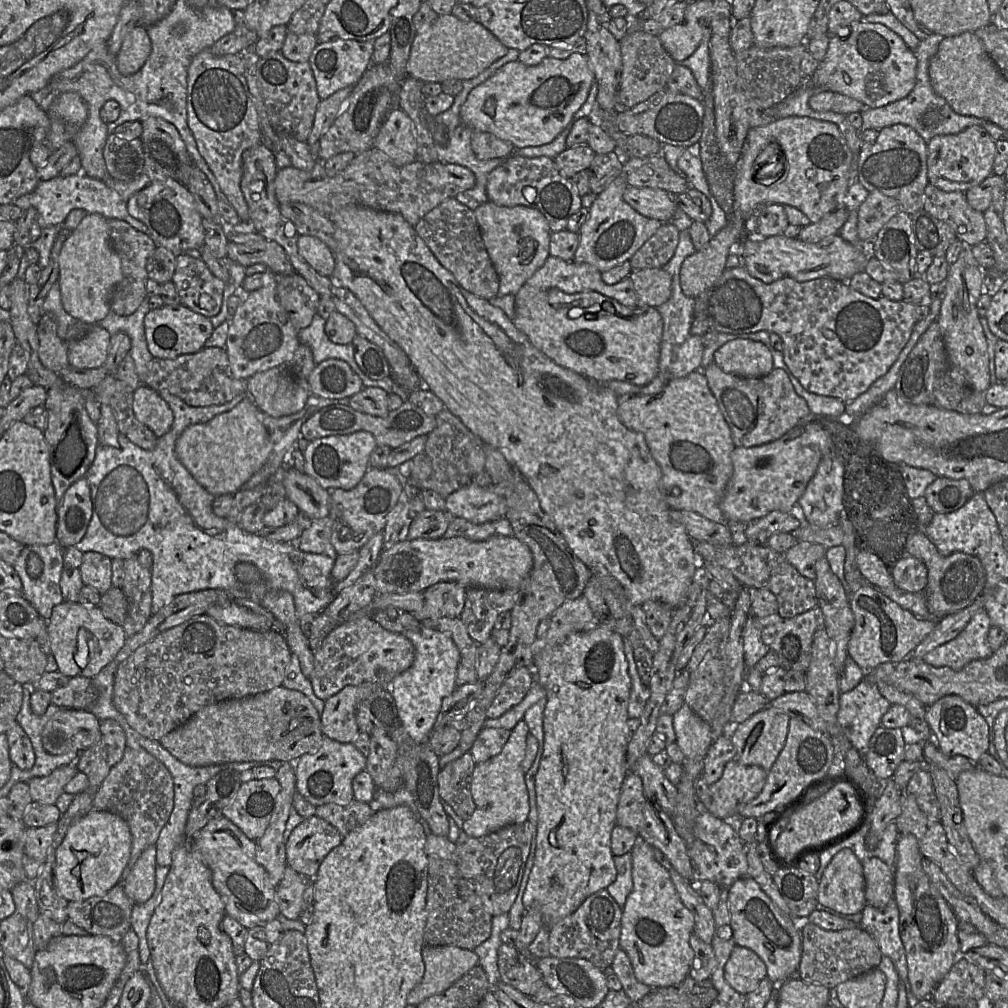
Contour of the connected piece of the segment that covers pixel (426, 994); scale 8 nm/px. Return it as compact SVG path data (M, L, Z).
M452 945L427 946L421 951L424 975L407 996L407 1004L417 1006L425 999L443 993L470 969L479 965L473 950Z

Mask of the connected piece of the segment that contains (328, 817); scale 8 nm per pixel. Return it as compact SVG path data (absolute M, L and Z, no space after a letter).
M355 799L347 805L327 803L315 809L315 815L334 826L342 837L363 825L373 814L369 804Z

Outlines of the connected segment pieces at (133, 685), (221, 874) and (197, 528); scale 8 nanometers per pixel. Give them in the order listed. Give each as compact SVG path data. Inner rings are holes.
M203 613L161 632L120 662L115 673L113 703L134 730L146 738L159 740L209 704L281 686L290 656L287 643L276 628L252 630L229 626Z
M224 815L210 820L189 841L191 848L211 871L213 886L220 894L225 905L225 915L229 915L246 929L258 925L264 927L265 923L276 919L280 914L275 896L276 887L271 884L265 869L256 860L256 841L249 839L239 827Z
M167 390L158 392L174 415L170 430L158 438L153 450L136 446L121 433L118 436L118 447L97 446L95 458L85 474L90 487L92 516L84 536L75 546L83 553L95 551L110 559L122 560L136 557L141 549L148 549L152 554L152 614L157 613L177 595L205 589L224 589L231 593L234 599L248 598L259 604L268 591L285 590L293 596L299 621L308 623L327 607L337 594L334 591L335 581L331 577L336 555L303 552L295 543L267 540L256 533L243 531L237 522L215 515L212 504L216 496L194 479L175 454L176 441L188 426L204 424L215 416L232 410L246 398L254 403L254 398L245 392L224 404L192 407Z

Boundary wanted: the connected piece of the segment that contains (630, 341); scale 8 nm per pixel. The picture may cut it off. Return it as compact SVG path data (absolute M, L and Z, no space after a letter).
M551 288L536 294L518 308L513 323L536 348L555 363L594 381L606 384L618 380L644 386L659 374L663 320L655 307L626 307L598 292L568 294Z

